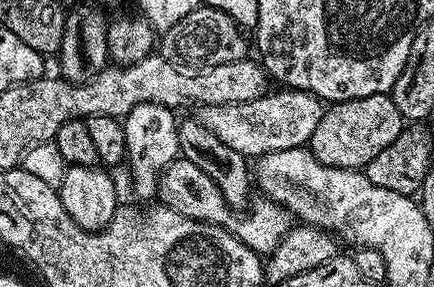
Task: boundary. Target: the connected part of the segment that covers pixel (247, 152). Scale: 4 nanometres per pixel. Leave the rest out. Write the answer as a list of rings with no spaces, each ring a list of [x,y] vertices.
[[[285,88],[281,94],[264,92],[257,100],[225,103],[221,105],[202,103],[195,112],[196,120],[219,140],[224,141],[244,156],[258,156],[290,146],[302,146],[310,143],[317,124],[321,124],[324,103],[314,94],[298,89]]]

